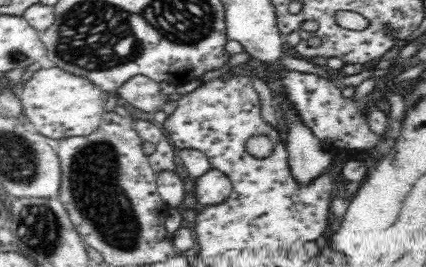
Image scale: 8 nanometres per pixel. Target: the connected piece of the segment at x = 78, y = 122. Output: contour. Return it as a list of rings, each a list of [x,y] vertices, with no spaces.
[[[47,63],[33,73],[33,77],[22,87],[17,88],[22,100],[25,117],[31,121],[38,133],[59,140],[65,137],[90,135],[100,127],[105,114],[107,93],[96,87],[88,78],[64,71]]]

